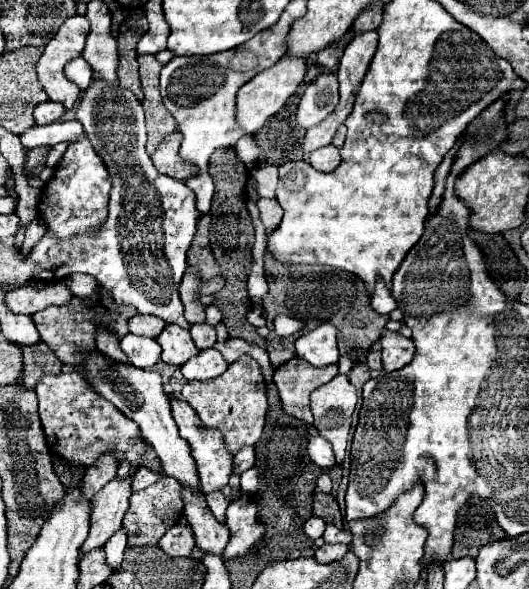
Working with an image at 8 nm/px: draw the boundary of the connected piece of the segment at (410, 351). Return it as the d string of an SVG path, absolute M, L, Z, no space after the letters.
M385 332L381 338L383 370L393 372L407 366L415 356L415 344L411 338L403 338L399 332Z

